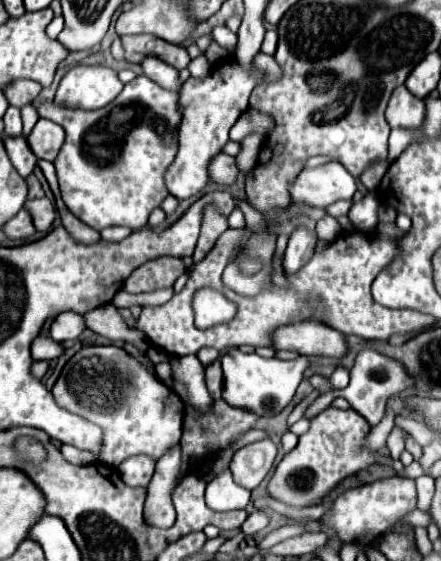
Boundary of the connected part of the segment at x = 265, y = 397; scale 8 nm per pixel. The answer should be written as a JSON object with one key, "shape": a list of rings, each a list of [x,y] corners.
{"shape":[[[230,349],[220,357],[222,371],[224,371],[224,393],[222,399],[232,407],[246,407],[260,417],[270,417],[278,413],[282,407],[286,407],[296,387],[302,381],[302,375],[306,367],[310,365],[310,357],[298,357],[294,361],[282,361],[282,359],[264,359],[256,353],[242,353],[240,349]]]}

